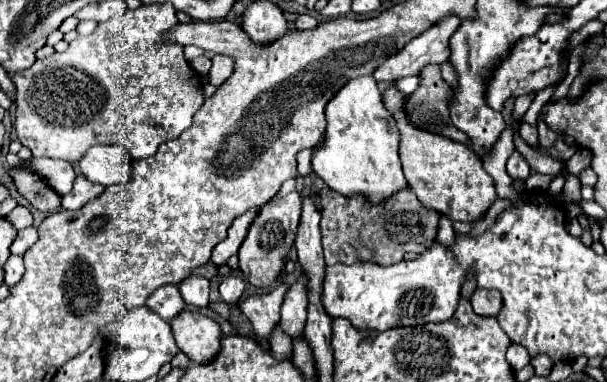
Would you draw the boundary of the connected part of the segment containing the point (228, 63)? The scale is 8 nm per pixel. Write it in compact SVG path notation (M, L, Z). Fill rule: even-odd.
M214 56L212 68L208 72L208 84L212 84L212 86L224 84L232 76L232 70L234 70L234 64L228 56Z

